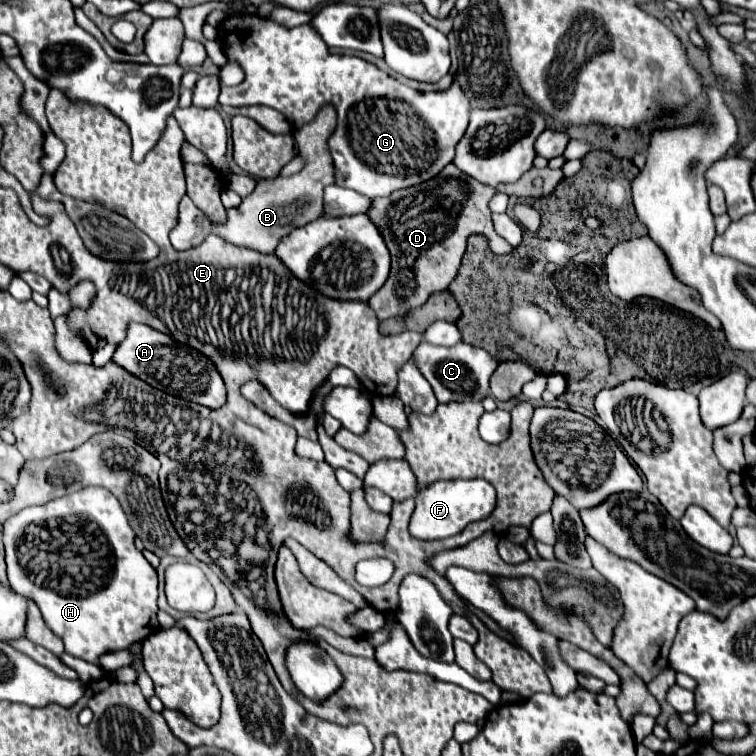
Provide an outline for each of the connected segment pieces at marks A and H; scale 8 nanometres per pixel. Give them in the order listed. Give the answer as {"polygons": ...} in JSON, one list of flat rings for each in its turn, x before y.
{"polygons":[[[131,323,125,341,121,341,113,355,113,361,145,383,163,389,165,393,173,393,175,397,185,397,189,389,189,401,195,401,209,409,217,409,225,403,227,389,219,371,215,369,215,363,209,357,203,357,203,353,195,353,195,349,191,349,189,345,179,345,167,333,159,333,149,325]],[[85,487,45,505,27,507,7,519,3,527,9,585,37,603,45,623,63,639,69,655,101,667,101,655,127,649,135,641,143,643,149,635,159,631,157,573,133,545,135,531,111,491,101,487]]]}

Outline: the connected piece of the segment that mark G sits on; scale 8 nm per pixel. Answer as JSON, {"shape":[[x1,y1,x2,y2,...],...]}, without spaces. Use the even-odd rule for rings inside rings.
{"shape":[[235,15,221,23,219,39,223,41,223,51,227,59,237,61,245,71,245,81,241,85,221,89,219,103,229,107,267,105,283,113,293,127,309,123,317,115,319,107,327,103,335,105,338,115,337,127,327,143,333,159,337,185,359,191,371,199,387,197,397,189,413,187,439,175,443,167,453,161,455,147,465,135,465,129,469,125,471,105,457,81,453,81,451,87,445,91,419,93,411,87,401,85,397,79,389,77,375,65,355,55,331,55,323,39,309,25,287,29,257,15],[377,99,403,101,409,103,411,109,415,111,397,111,397,113,377,113,375,109,371,111,371,103]]}

